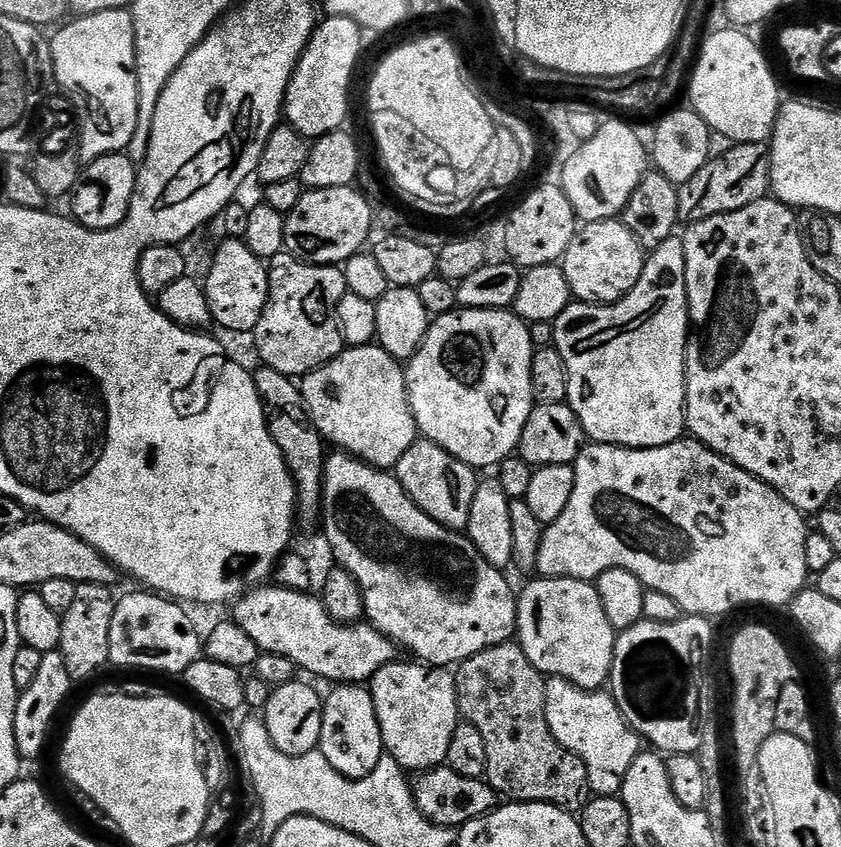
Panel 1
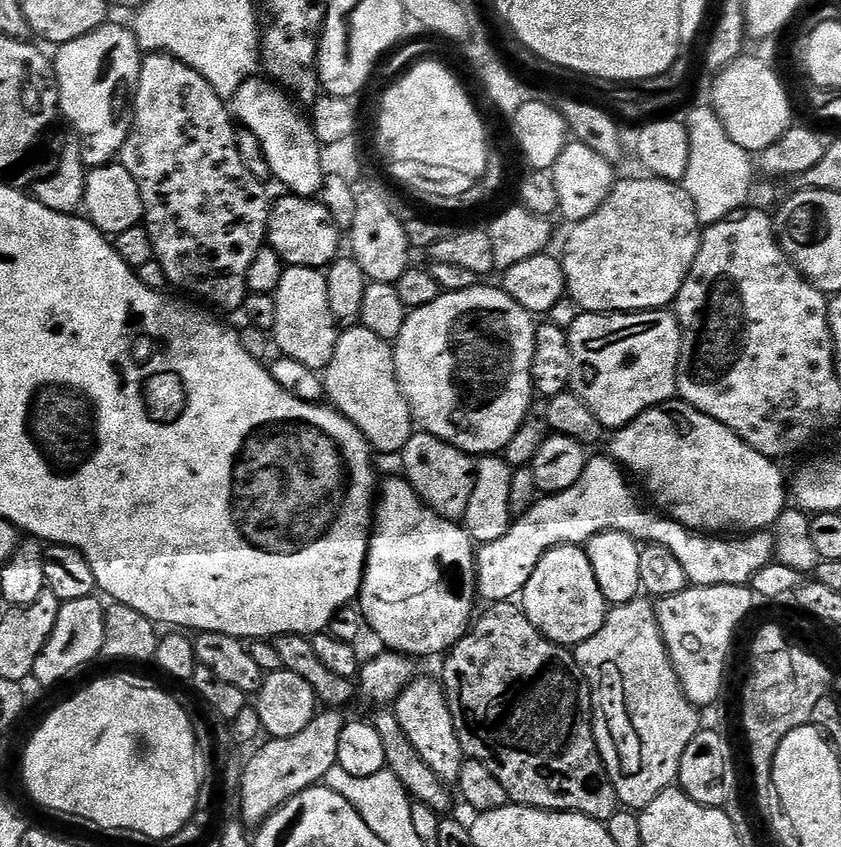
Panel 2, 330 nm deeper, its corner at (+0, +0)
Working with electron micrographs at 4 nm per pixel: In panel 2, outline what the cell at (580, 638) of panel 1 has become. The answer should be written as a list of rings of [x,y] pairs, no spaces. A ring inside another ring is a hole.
[[[557,544],[540,557],[518,600],[526,618],[547,640],[565,646],[581,644],[604,625],[606,601],[594,578],[587,551],[579,544]]]

